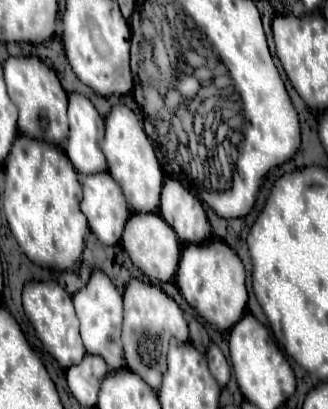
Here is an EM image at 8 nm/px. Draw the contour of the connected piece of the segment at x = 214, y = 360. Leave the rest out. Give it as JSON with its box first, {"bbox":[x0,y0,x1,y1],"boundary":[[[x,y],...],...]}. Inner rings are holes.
{"bbox":[206,344,230,388],"boundary":[[[212,344],[212,346],[208,348],[206,358],[208,358],[208,368],[210,368],[214,380],[218,382],[218,386],[220,386],[220,388],[226,388],[226,384],[228,384],[228,380],[230,380],[230,366],[228,366],[222,350],[220,350],[216,344]]]}

